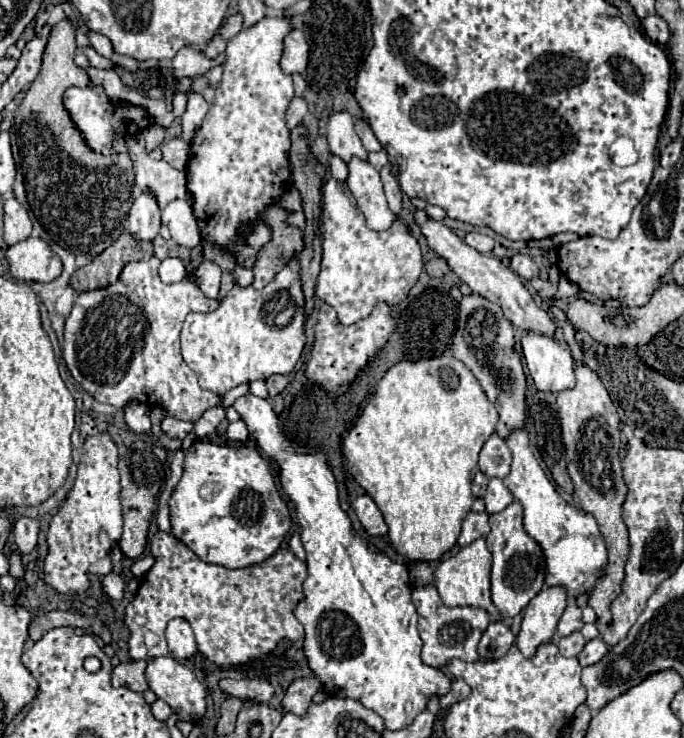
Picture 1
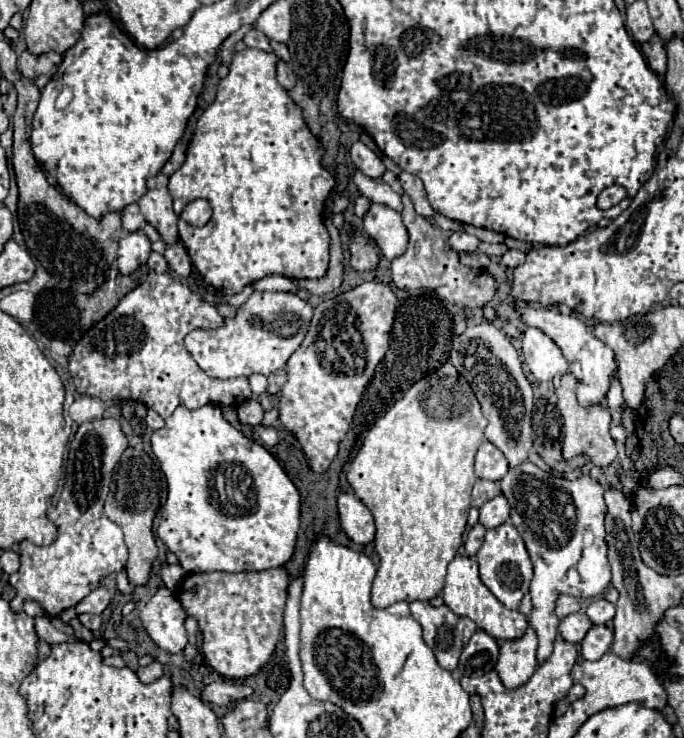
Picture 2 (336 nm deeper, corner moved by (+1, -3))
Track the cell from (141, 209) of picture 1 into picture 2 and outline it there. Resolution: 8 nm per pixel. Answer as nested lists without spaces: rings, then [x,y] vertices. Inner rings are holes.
[[[144,230],[128,232],[122,236],[120,246],[118,246],[118,268],[122,274],[134,272],[140,264],[148,260],[150,254],[150,240],[144,234]]]

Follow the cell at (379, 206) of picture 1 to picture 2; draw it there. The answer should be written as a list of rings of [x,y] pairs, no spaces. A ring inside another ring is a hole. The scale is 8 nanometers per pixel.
[[[370,204],[368,214],[364,216],[364,228],[388,260],[394,260],[406,250],[406,228],[400,212],[384,204]]]

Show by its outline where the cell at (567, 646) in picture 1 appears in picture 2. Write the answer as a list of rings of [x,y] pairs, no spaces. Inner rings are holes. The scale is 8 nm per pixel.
[[[576,612],[576,614],[566,616],[566,620],[562,620],[560,626],[558,626],[562,638],[566,642],[570,642],[570,644],[578,644],[586,636],[586,632],[590,628],[592,628],[592,624],[590,624],[588,616],[582,614],[582,612]]]

